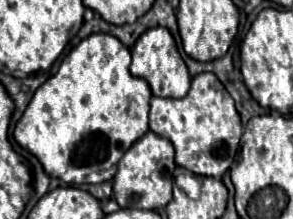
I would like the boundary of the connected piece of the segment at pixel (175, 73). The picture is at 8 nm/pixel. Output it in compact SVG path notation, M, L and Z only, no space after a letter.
M153 27L153 29L145 31L137 39L137 43L131 47L131 55L133 55L133 63L130 65L130 72L135 77L145 79L149 83L153 95L173 97L173 99L179 99L179 97L187 95L189 85L191 85L191 77L189 77L185 61L181 59L179 51L177 51L175 39L171 37L167 27Z

